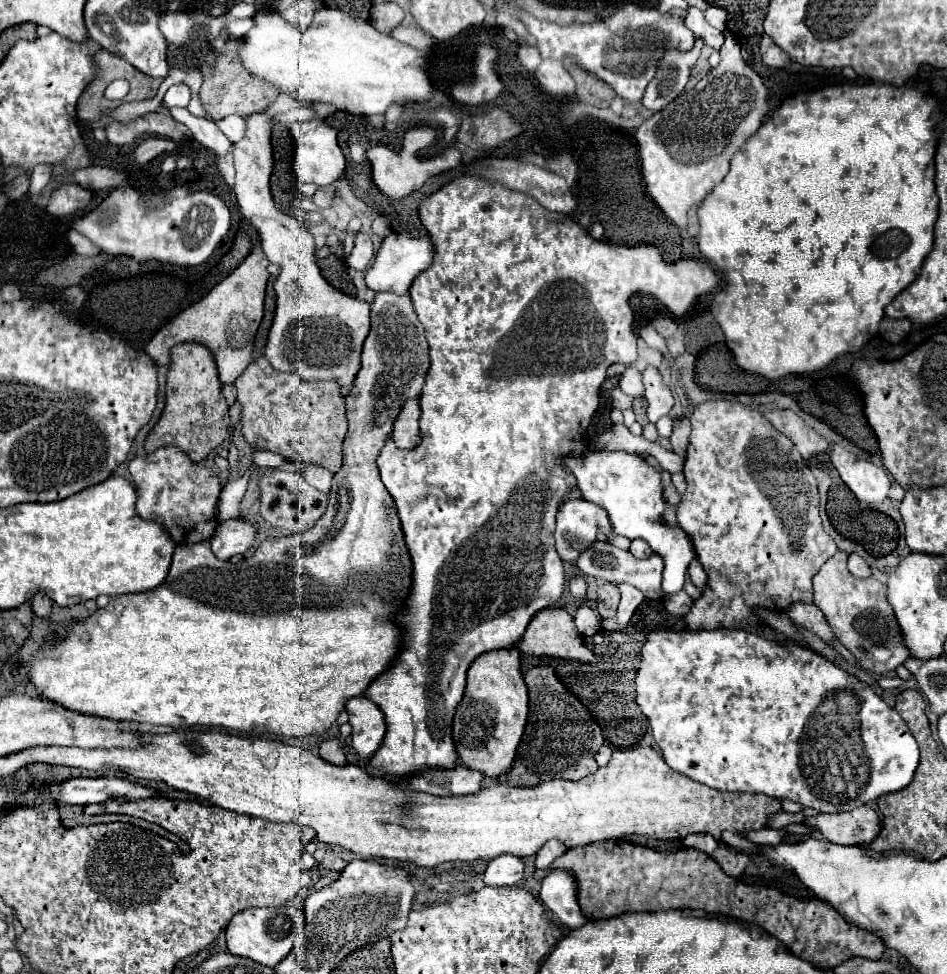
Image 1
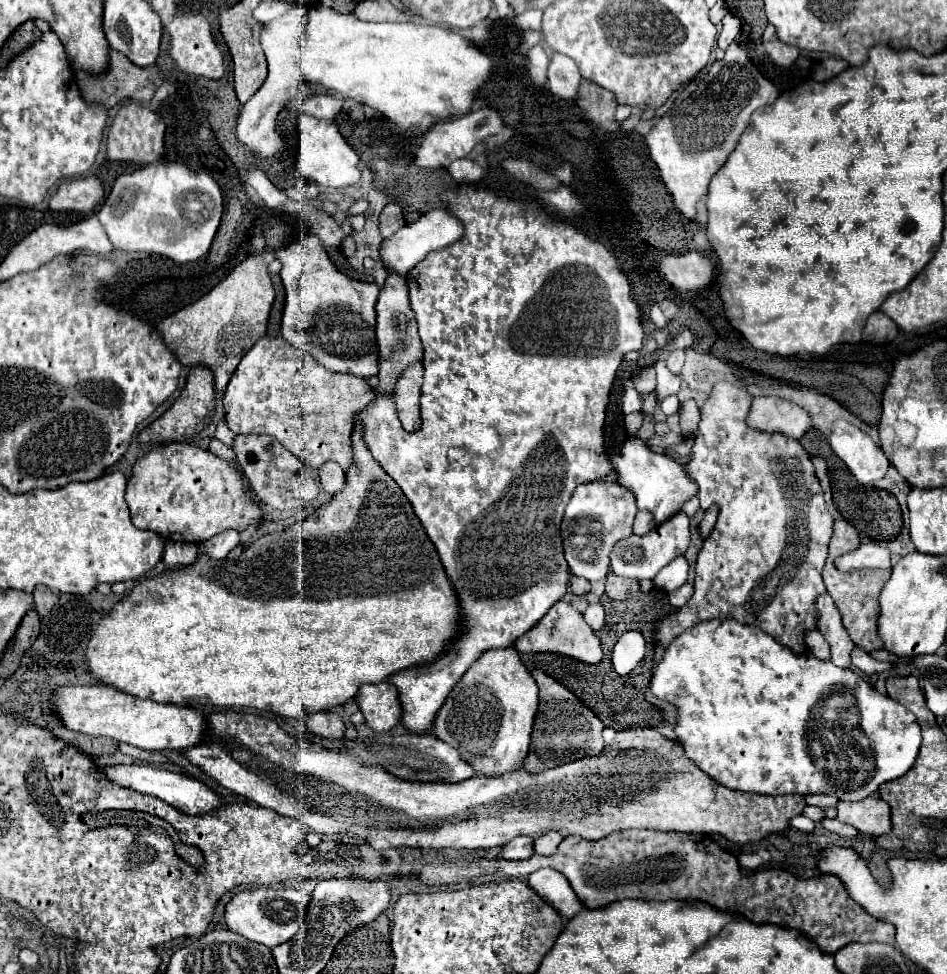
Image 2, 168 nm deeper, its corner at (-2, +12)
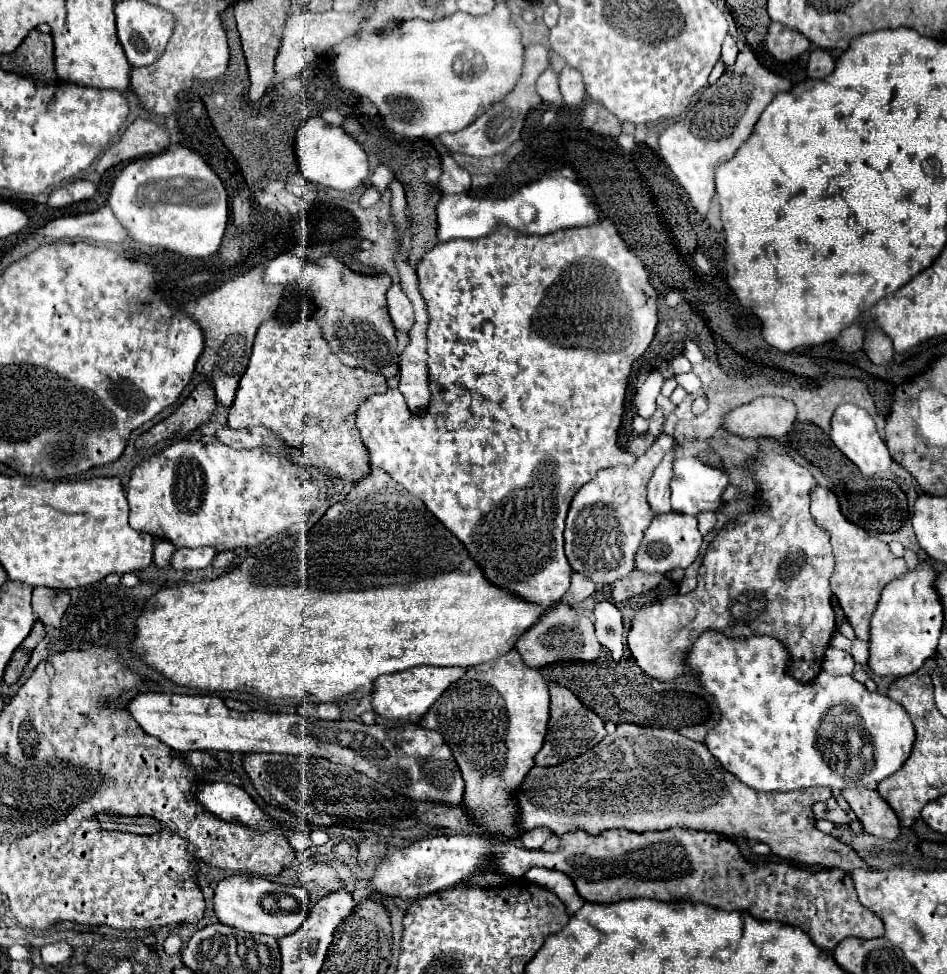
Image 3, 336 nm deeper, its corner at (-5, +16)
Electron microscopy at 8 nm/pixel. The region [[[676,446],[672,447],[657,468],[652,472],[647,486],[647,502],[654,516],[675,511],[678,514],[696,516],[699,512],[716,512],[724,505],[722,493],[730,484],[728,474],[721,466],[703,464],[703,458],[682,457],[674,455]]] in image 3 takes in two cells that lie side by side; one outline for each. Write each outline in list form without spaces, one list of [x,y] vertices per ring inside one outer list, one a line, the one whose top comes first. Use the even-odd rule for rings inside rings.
[[[676,446],[672,447],[665,454],[661,463],[652,472],[652,478],[649,479],[646,498],[651,513],[654,516],[668,514],[669,511],[672,511],[670,482],[673,476],[672,463],[674,463],[674,459],[676,458],[674,455],[675,450]]]
[[[682,457],[675,458],[672,463],[673,476],[670,482],[670,503],[672,511],[678,514],[696,516],[699,512],[716,512],[724,505],[722,493],[730,484],[728,474],[721,466],[709,466],[703,464],[703,458]]]

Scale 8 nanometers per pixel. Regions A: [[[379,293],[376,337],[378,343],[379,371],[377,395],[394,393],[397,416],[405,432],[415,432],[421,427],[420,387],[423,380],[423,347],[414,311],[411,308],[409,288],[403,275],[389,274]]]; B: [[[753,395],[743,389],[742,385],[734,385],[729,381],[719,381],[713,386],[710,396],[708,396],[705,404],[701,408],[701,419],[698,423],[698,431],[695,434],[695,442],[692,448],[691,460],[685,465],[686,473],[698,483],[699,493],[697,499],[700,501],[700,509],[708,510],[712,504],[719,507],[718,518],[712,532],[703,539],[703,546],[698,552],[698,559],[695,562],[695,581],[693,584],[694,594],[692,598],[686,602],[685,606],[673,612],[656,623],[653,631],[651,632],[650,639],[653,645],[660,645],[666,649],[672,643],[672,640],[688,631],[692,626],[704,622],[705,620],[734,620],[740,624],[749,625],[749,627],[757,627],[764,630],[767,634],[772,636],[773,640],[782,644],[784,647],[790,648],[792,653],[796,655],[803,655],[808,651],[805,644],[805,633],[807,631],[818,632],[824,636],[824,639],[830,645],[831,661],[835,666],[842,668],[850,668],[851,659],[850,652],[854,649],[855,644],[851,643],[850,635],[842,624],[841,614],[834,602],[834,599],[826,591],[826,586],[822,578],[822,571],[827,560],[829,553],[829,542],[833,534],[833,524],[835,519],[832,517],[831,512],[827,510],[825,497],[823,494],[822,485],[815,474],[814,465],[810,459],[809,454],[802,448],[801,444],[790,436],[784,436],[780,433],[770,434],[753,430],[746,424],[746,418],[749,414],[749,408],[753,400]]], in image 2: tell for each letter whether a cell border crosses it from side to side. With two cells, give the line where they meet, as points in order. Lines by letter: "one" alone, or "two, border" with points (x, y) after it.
A: two, border (420, 362), (410, 363), (399, 374), (393, 386), (394, 392)
B: two, border (827, 591), (815, 601), (818, 612), (817, 628)

